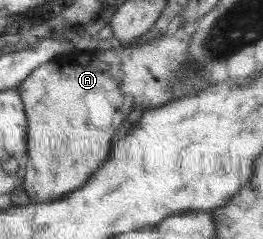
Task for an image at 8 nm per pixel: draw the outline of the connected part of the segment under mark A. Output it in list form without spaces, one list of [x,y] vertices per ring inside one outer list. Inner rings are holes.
[[[188,21],[186,25],[182,25],[174,35],[170,37],[160,37],[160,41],[152,41],[144,47],[134,47],[130,48],[126,45],[121,45],[120,48],[115,47],[111,50],[96,50],[96,54],[86,54],[85,51],[76,52],[73,55],[73,58],[70,58],[70,55],[64,57],[59,57],[57,59],[51,60],[48,63],[39,65],[30,72],[30,75],[19,85],[16,89],[22,98],[25,114],[28,122],[28,131],[27,131],[27,140],[28,146],[27,151],[29,154],[27,160],[27,168],[25,169],[25,180],[23,181],[24,191],[28,195],[31,202],[40,203],[40,202],[51,202],[54,200],[59,200],[60,198],[66,197],[68,194],[72,194],[73,191],[80,189],[90,178],[91,175],[108,159],[109,153],[112,147],[112,143],[116,138],[116,131],[118,128],[122,127],[122,122],[126,119],[129,119],[131,113],[133,112],[133,107],[136,105],[141,105],[140,109],[152,109],[159,108],[168,102],[176,101],[180,99],[179,95],[183,94],[181,91],[171,91],[172,83],[182,82],[183,89],[187,88],[187,83],[194,80],[198,81],[197,77],[197,68],[193,67],[193,63],[189,63],[189,57],[187,57],[187,49],[189,48],[189,41],[191,40],[192,29],[194,28],[194,23]]]

